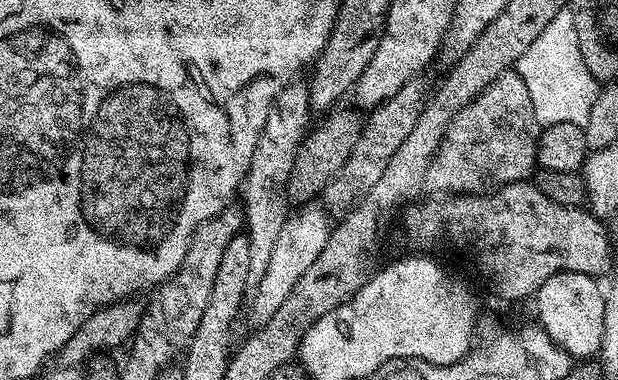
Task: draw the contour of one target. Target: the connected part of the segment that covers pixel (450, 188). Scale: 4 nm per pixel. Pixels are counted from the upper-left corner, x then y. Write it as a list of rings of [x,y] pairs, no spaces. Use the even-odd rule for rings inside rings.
[[[509,69],[450,121],[440,148],[426,169],[424,186],[437,196],[447,197],[470,195],[489,185],[531,180],[532,170],[538,167],[537,140],[538,124],[530,105],[530,93],[526,93],[522,77]]]

